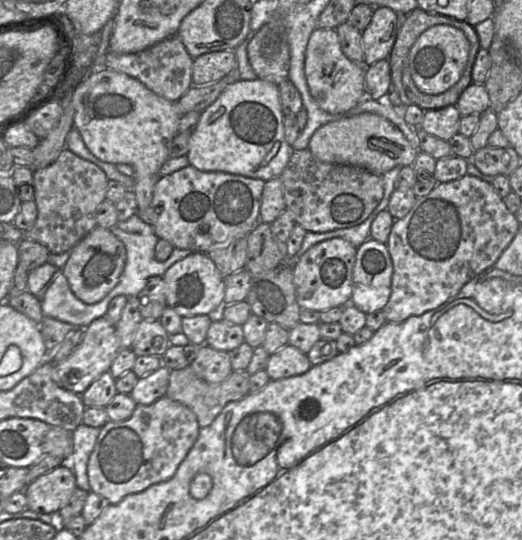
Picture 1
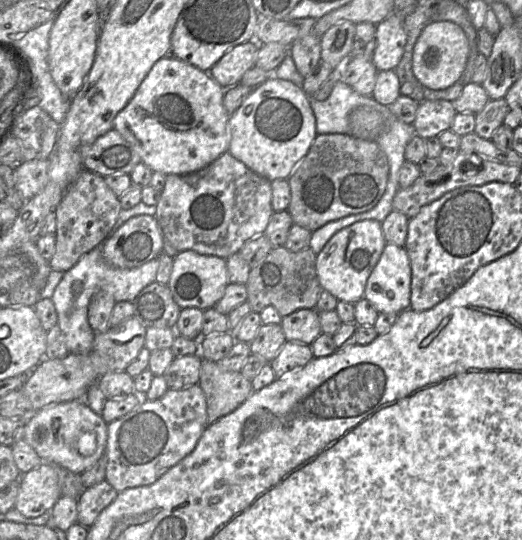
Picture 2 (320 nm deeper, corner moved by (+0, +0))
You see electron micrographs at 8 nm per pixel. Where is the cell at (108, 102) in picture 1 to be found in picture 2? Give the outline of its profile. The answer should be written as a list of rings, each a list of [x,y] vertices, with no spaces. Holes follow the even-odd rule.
[[[167,55],[153,65],[134,96],[115,116],[112,128],[135,149],[141,163],[153,172],[160,172],[165,176],[191,174],[205,168],[228,151],[230,114],[223,105],[224,93],[225,89],[210,76],[209,71],[199,70],[172,55]]]

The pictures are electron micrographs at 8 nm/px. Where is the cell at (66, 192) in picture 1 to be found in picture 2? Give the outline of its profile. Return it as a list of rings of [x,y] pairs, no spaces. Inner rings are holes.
[[[82,170],[67,189],[55,209],[55,252],[48,261],[52,270],[66,272],[79,259],[101,244],[112,233],[121,211],[119,198],[108,188],[104,178],[88,170]]]

